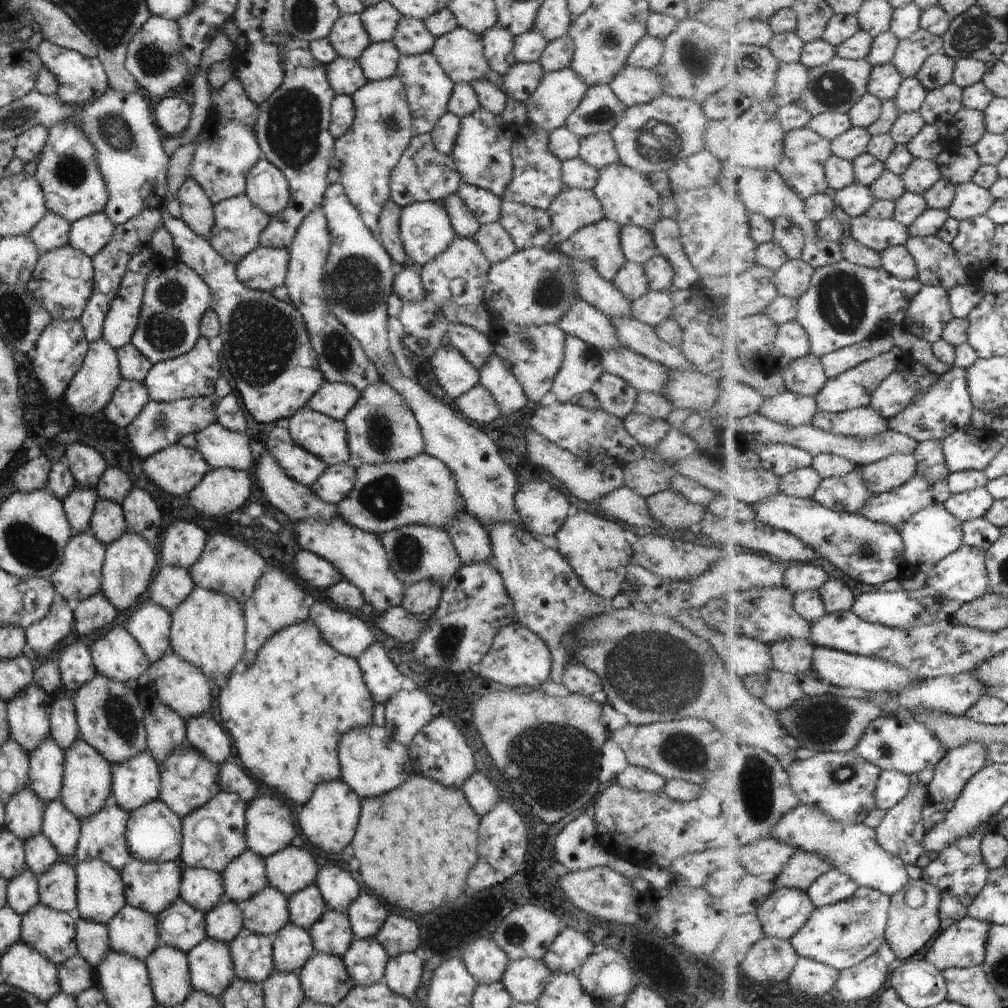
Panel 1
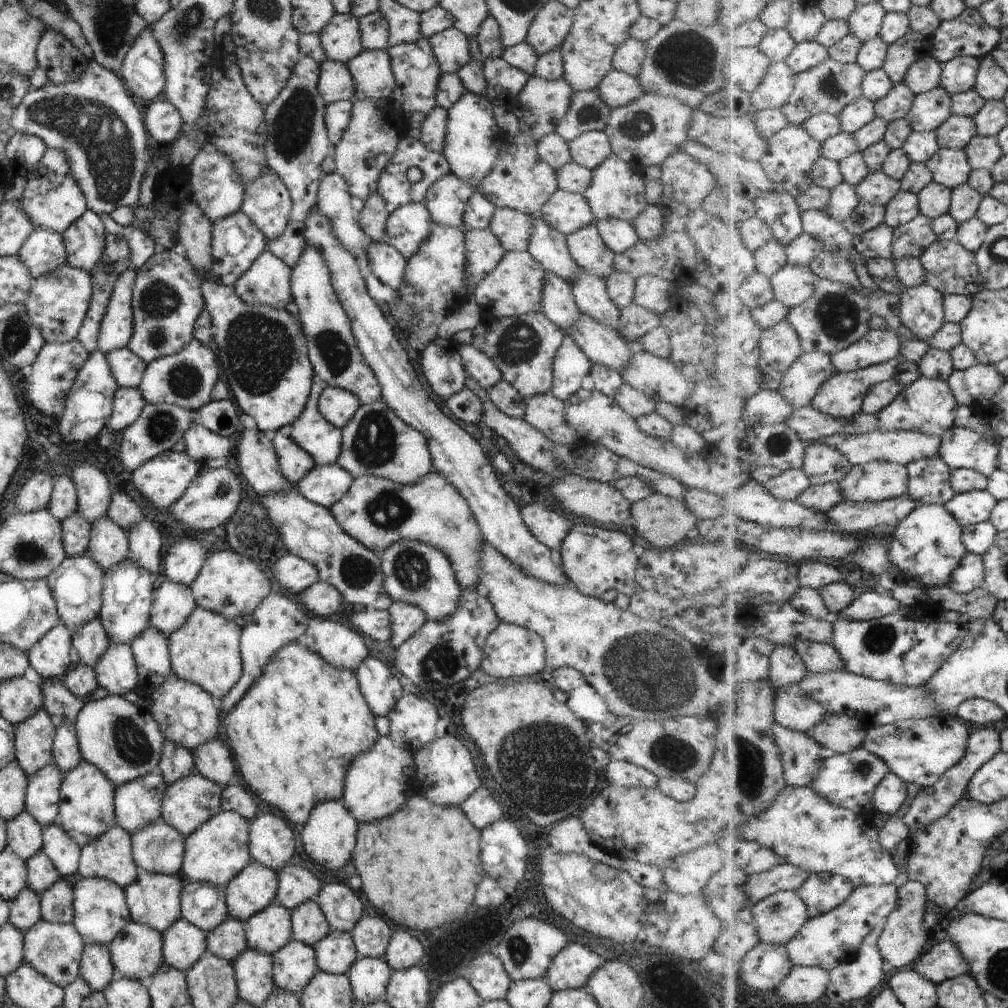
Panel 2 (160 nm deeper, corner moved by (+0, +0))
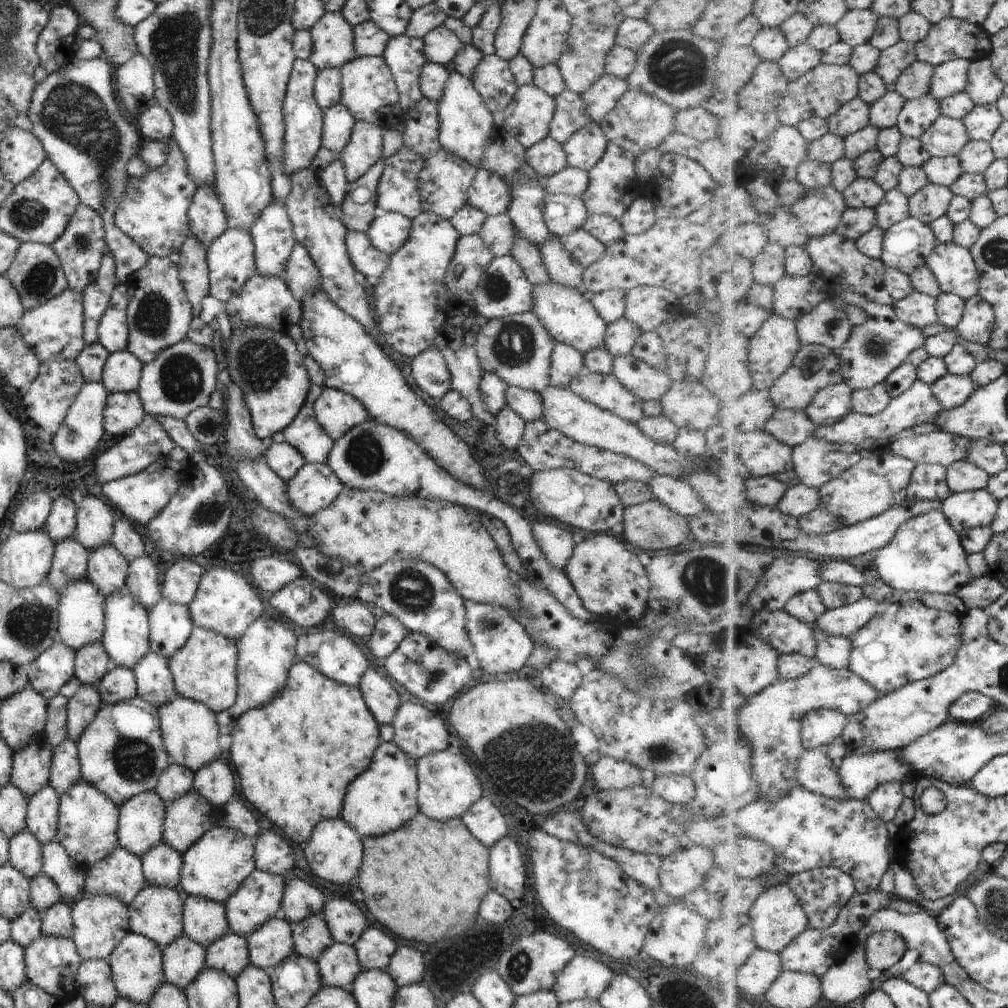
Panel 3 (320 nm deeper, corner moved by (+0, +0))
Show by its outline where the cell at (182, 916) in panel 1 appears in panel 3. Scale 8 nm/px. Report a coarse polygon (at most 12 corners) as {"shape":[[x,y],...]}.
{"shape":[[181,934],[162,948],[163,982],[180,991],[204,968],[204,948]]}

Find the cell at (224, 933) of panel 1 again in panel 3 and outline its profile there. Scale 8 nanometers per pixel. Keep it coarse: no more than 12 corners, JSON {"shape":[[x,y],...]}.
{"shape":[[229,932],[204,950],[204,966],[234,978],[246,939]]}

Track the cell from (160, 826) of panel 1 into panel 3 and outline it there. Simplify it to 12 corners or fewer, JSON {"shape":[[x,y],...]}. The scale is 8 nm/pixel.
{"shape":[[161,842],[140,858],[146,886],[174,889],[181,855]]}

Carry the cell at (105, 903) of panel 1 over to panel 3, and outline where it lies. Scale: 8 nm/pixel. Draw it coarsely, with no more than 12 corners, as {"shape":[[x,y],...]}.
{"shape":[[82,893],[70,904],[82,961],[106,959],[129,932],[127,907]]}

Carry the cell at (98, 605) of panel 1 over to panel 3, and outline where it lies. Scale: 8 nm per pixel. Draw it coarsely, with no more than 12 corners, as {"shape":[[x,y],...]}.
{"shape":[[99,641],[74,652],[74,676],[97,686],[114,666]]}

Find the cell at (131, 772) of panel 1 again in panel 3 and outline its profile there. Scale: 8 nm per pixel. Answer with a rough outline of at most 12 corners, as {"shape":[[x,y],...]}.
{"shape":[[154,791],[118,809],[117,846],[141,858],[162,842]]}

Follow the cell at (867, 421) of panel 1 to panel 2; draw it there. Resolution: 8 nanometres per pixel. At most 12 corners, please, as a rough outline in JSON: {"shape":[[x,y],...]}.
{"shape":[[811,405],[795,409],[786,424],[806,443],[839,434],[851,419]]}

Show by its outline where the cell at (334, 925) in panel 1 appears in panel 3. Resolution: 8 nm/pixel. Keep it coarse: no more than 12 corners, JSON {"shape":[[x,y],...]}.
{"shape":[[334,942],[314,962],[321,984],[349,989],[361,969],[355,949]]}

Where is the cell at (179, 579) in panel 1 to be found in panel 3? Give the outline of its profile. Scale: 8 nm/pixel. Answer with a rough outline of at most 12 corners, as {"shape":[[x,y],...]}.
{"shape":[[160,598],[146,615],[149,650],[167,660],[189,638],[188,608]]}

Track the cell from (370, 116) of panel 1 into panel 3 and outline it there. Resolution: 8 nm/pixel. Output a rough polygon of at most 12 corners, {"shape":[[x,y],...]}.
{"shape":[[355,121],[339,152],[349,184],[381,158],[376,123]]}

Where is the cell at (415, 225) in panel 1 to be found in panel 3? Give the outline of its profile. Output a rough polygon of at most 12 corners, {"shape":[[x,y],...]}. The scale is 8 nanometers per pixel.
{"shape":[[380,212],[364,235],[390,255],[407,240],[411,221]]}

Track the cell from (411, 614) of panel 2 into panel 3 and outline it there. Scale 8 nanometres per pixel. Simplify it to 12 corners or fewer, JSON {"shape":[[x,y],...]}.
{"shape":[[385,614],[365,646],[375,660],[397,648],[408,632]]}

